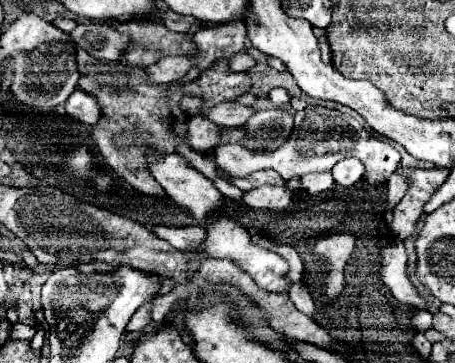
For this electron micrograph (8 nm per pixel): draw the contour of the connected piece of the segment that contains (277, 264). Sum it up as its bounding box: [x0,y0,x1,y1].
[205,217,291,293]

